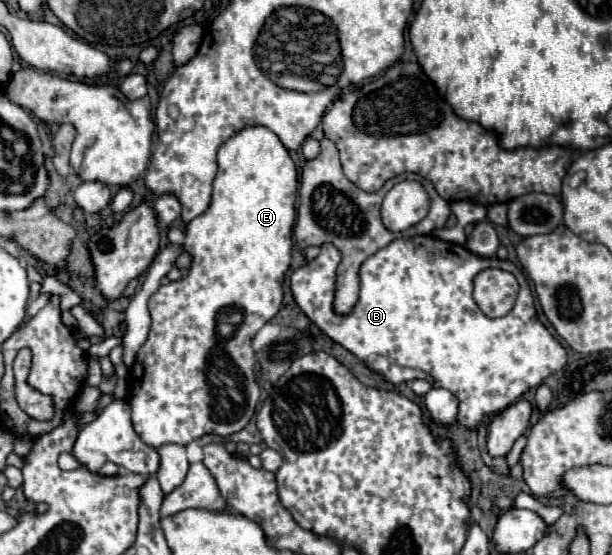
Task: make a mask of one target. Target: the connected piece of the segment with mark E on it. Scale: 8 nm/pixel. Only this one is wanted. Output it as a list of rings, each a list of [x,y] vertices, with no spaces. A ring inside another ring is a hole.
[[[246,126],[244,130],[236,132],[232,138],[228,138],[228,142],[224,142],[218,150],[218,174],[214,178],[214,190],[212,190],[212,200],[210,206],[204,214],[196,216],[192,222],[188,222],[182,228],[170,228],[168,230],[168,242],[182,246],[190,256],[192,256],[192,266],[188,270],[188,274],[176,282],[170,282],[166,286],[160,286],[156,294],[152,294],[148,310],[152,316],[152,326],[150,326],[150,334],[146,344],[140,348],[136,362],[128,374],[128,402],[132,406],[132,426],[136,430],[136,434],[140,436],[142,442],[146,442],[148,446],[162,446],[162,444],[188,444],[194,438],[200,438],[204,434],[218,434],[218,436],[230,436],[234,432],[240,432],[250,418],[256,412],[256,404],[260,398],[260,390],[258,384],[254,380],[254,350],[252,350],[252,338],[254,334],[266,324],[270,322],[276,312],[282,306],[282,282],[284,282],[284,274],[290,268],[290,260],[292,260],[292,226],[294,226],[294,218],[296,218],[296,190],[298,190],[298,172],[296,172],[296,164],[290,158],[288,150],[284,148],[284,144],[280,142],[280,138],[276,138],[276,134],[272,134],[272,130],[268,130],[266,126]]]

